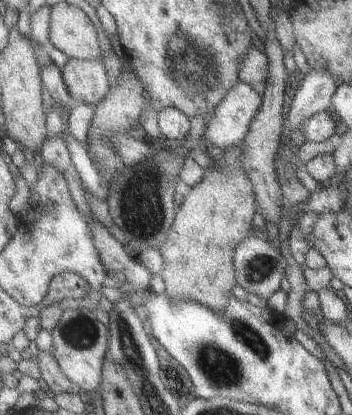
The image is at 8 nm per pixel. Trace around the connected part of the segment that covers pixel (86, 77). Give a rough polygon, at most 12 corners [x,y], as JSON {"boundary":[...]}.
{"boundary":[[103,58],[63,71],[75,104],[100,106],[113,87]]}

